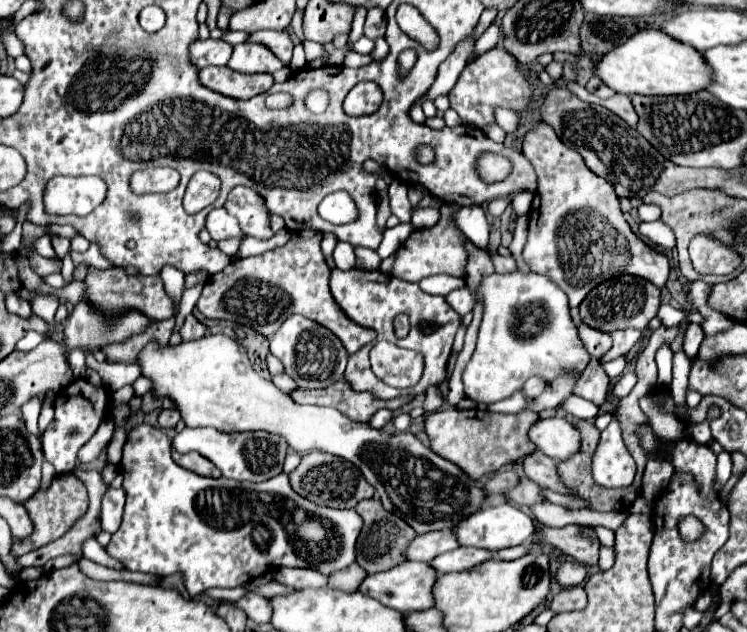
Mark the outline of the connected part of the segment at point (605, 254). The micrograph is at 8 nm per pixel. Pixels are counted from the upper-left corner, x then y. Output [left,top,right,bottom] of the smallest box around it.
[523,122,669,306]

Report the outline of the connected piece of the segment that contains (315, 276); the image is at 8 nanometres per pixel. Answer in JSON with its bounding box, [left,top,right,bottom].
[197,232,377,354]

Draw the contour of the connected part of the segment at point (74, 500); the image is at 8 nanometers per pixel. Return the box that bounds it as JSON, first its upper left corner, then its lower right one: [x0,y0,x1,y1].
[13,472,89,556]

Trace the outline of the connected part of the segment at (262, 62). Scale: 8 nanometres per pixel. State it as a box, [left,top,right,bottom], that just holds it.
[229,42,283,72]

